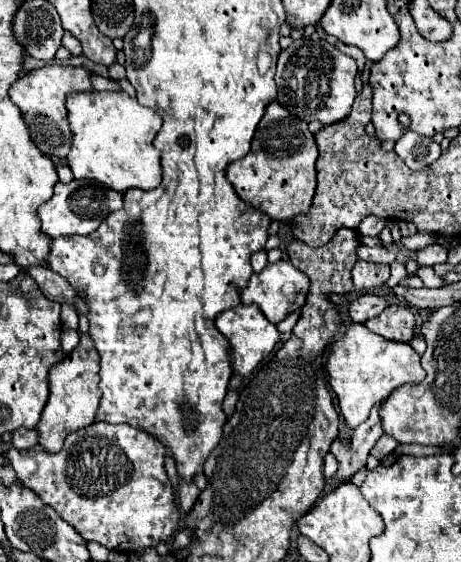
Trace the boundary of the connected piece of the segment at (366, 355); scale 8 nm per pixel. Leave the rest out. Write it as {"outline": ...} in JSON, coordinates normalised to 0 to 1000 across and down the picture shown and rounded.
{"outline":[[[766,577],[748,601],[722,612],[709,641],[709,658],[718,673],[714,683],[735,705],[740,737],[761,762],[792,751],[805,726],[818,715],[831,715],[857,690],[874,683],[905,683],[922,673],[922,662],[909,648],[909,630],[887,612],[831,605],[826,598],[800,591],[787,577]]]}

